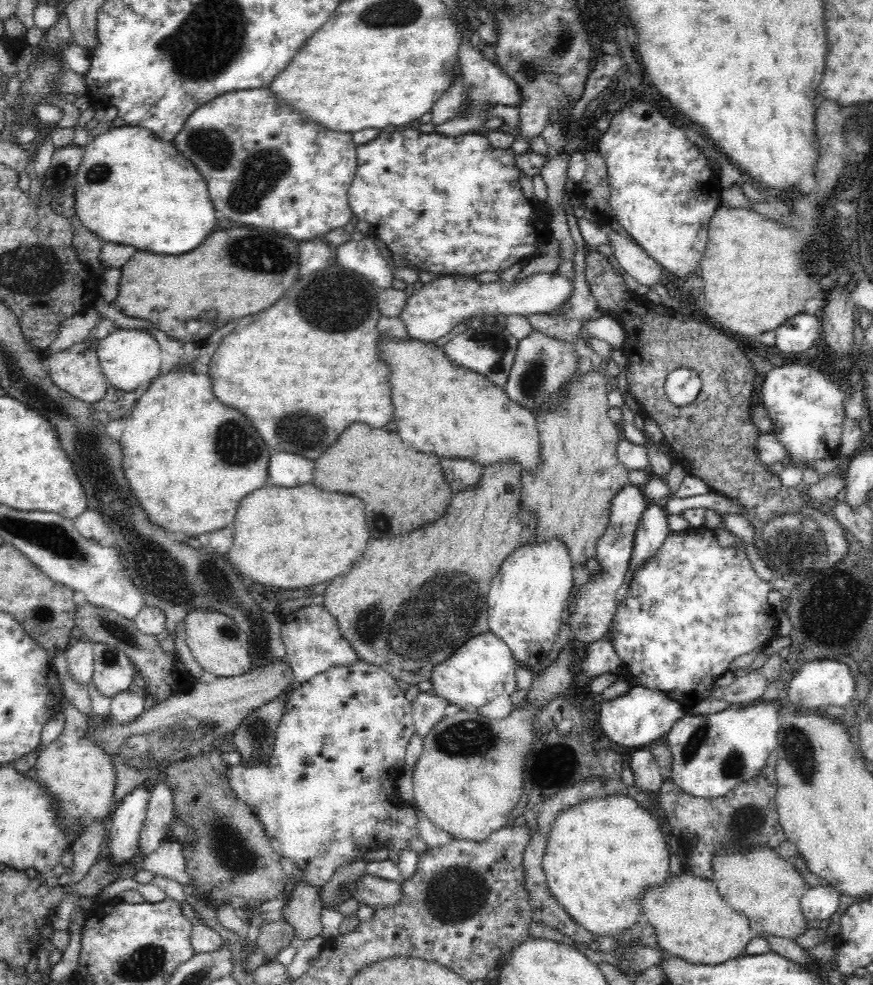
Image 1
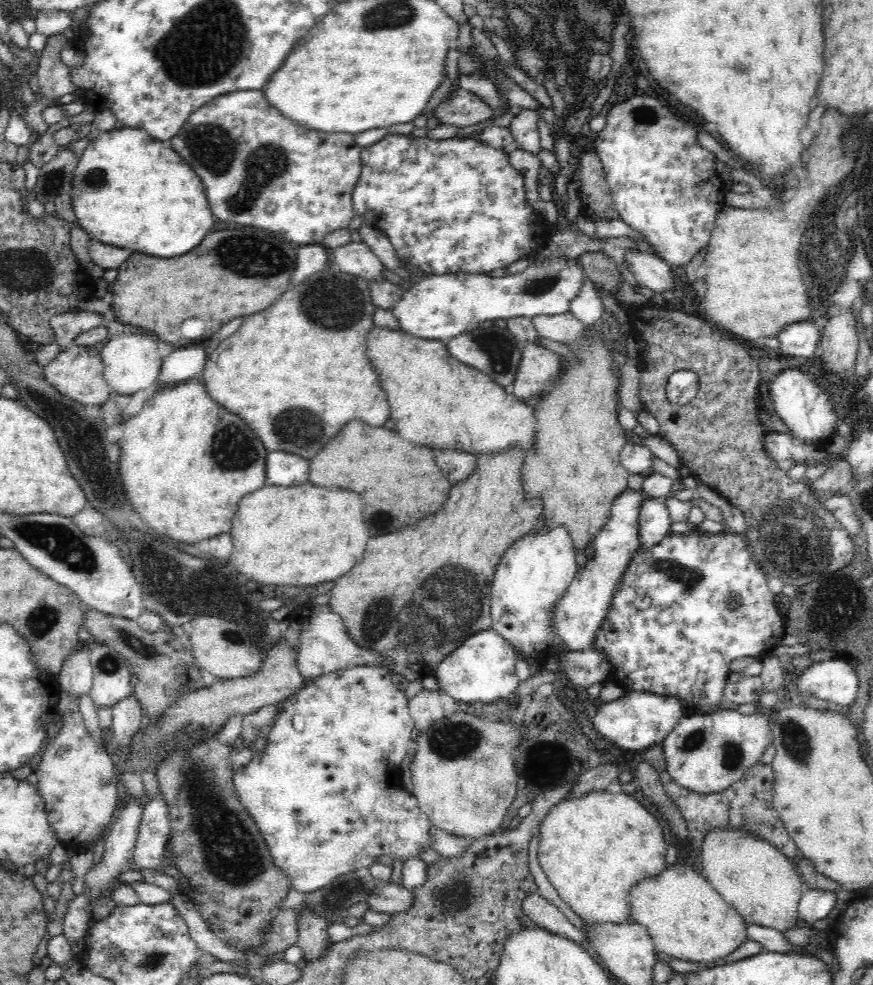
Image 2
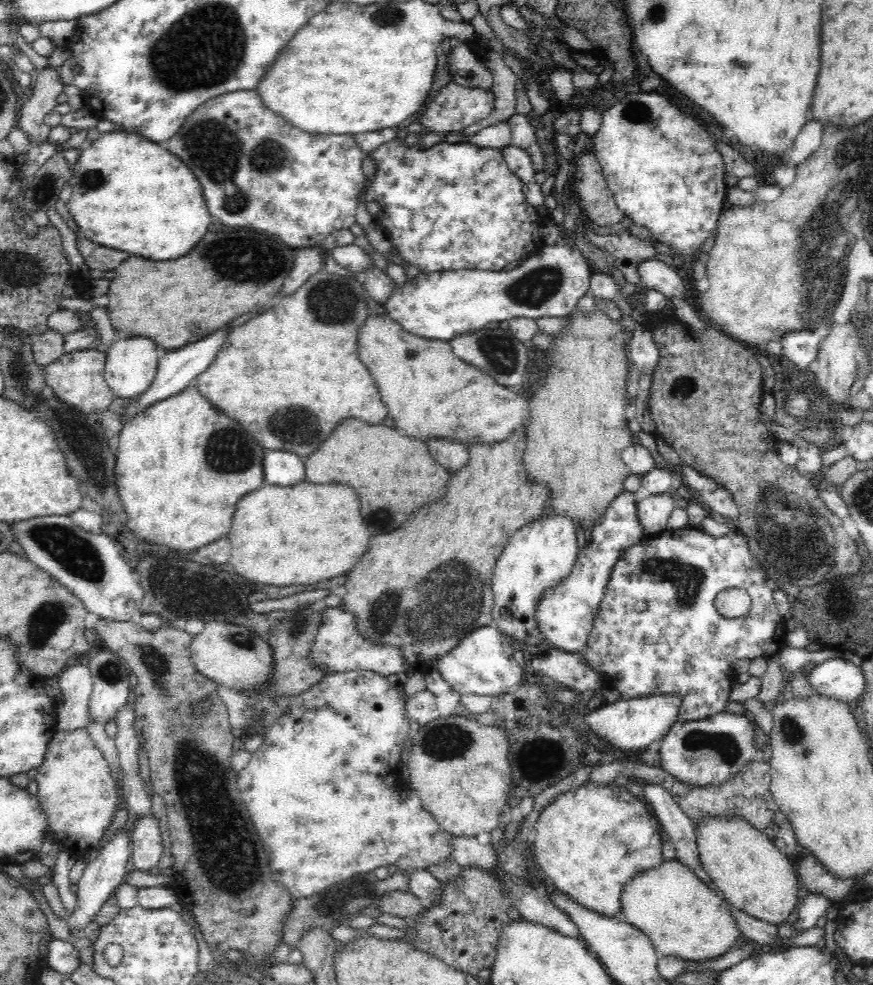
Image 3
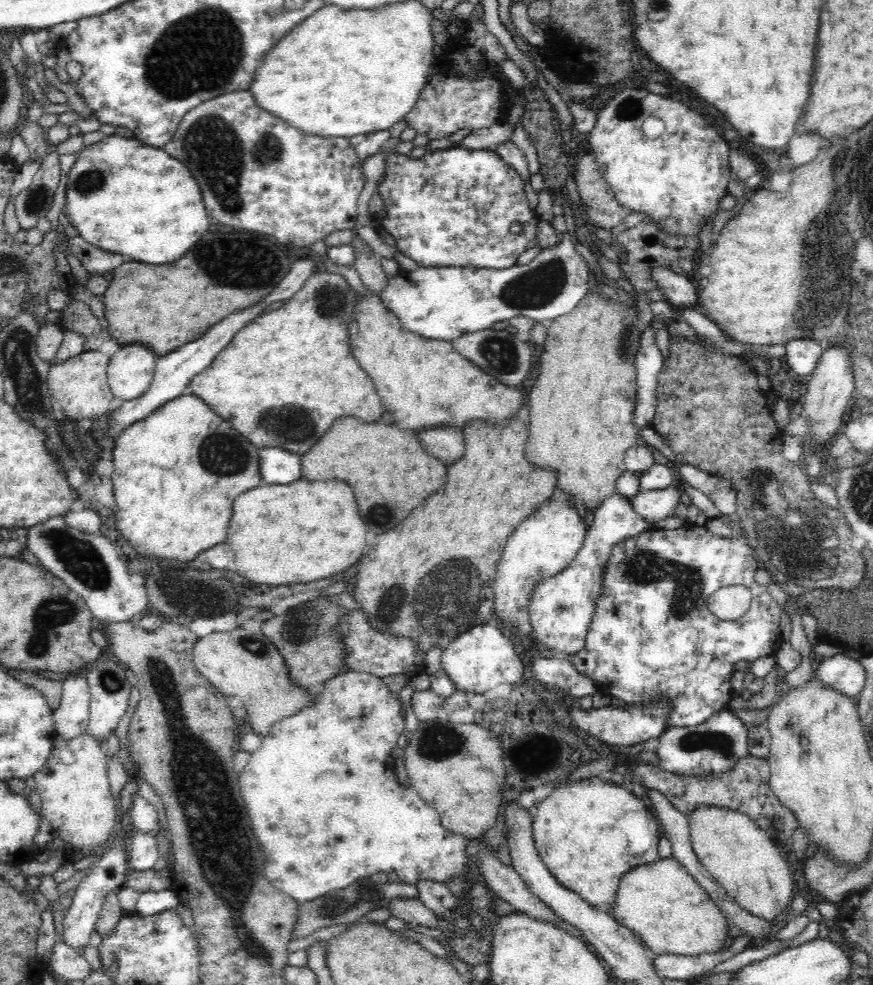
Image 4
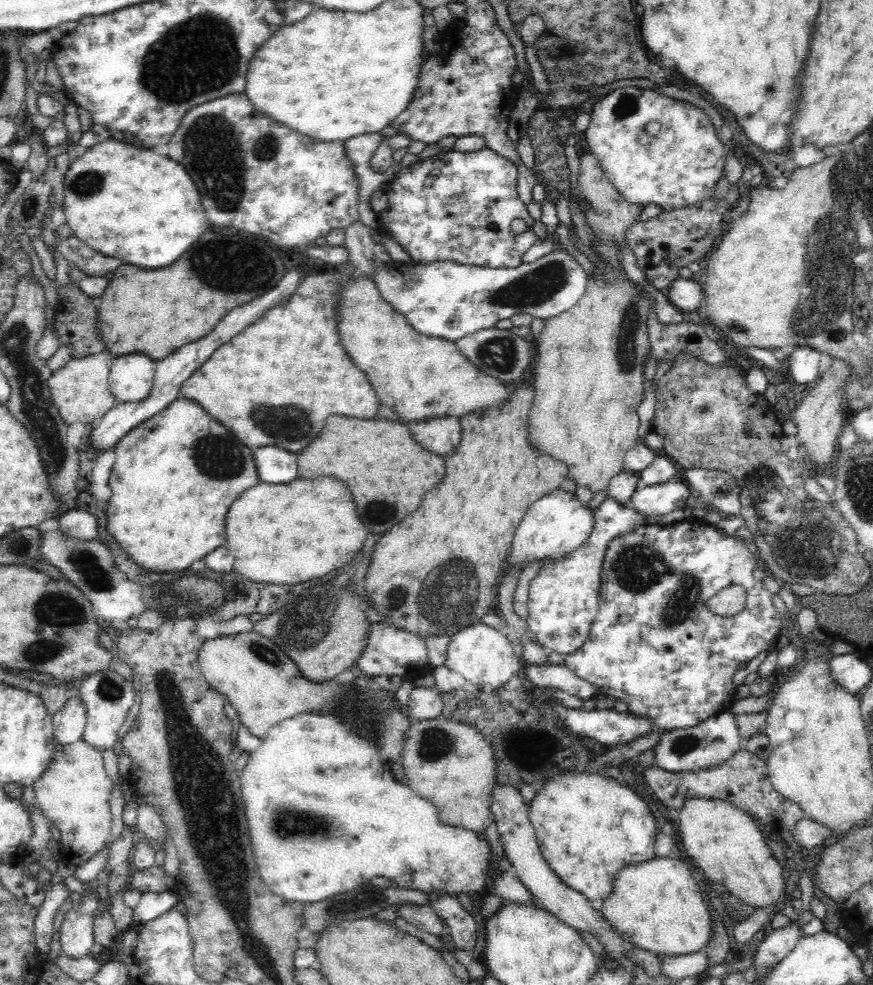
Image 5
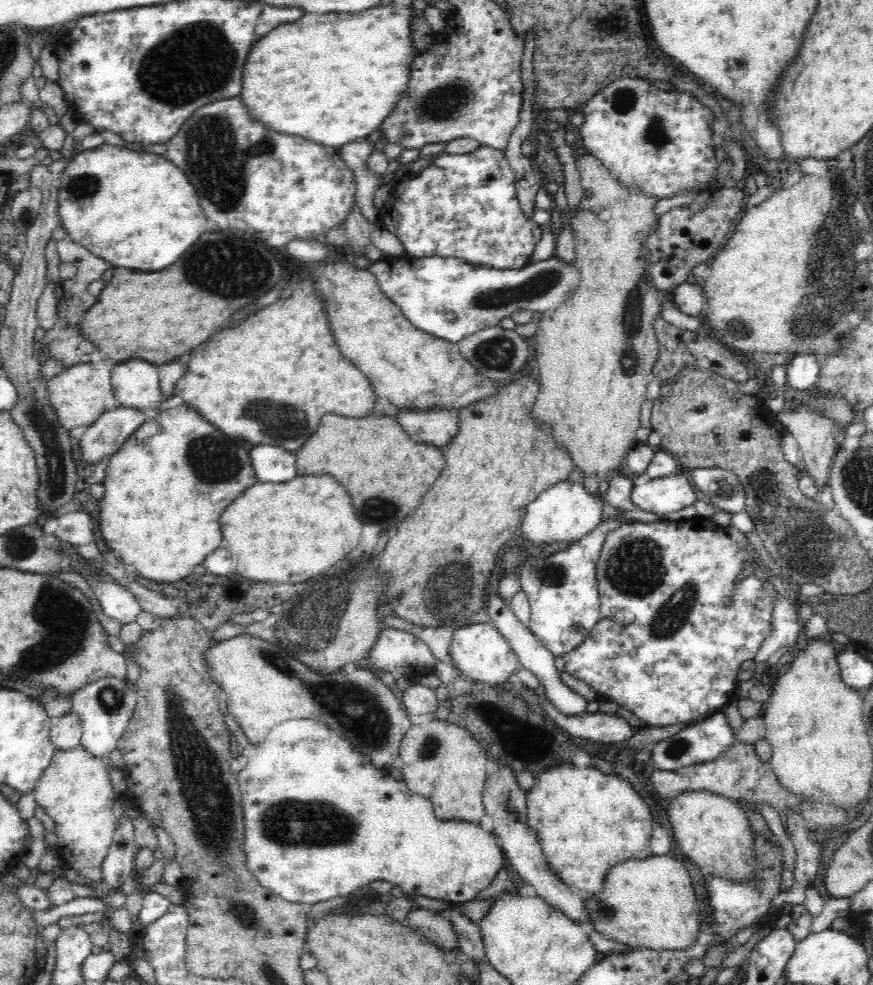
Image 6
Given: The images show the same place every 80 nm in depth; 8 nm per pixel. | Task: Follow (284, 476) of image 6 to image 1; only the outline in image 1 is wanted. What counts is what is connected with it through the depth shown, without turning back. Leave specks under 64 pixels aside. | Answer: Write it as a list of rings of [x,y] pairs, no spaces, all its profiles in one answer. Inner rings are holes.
[[[288,452],[271,454],[267,482],[269,486],[294,488],[310,484],[314,478],[314,462]]]

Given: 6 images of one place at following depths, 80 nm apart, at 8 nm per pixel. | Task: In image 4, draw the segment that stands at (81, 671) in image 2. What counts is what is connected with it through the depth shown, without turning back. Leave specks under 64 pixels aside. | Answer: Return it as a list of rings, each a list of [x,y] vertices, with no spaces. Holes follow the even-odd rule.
[[[86,674],[60,679],[61,701],[53,710],[55,729],[62,738],[74,738],[87,730],[89,722],[89,683]]]

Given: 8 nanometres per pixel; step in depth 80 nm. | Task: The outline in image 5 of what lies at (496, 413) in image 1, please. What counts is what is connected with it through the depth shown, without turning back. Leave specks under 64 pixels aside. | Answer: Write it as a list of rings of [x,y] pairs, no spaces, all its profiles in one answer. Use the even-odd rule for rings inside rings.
[[[358,276],[356,280],[346,282],[342,290],[342,306],[338,310],[338,318],[340,342],[346,348],[348,356],[354,360],[354,365],[369,378],[380,404],[396,412],[400,416],[398,420],[404,424],[420,422],[408,424],[408,428],[414,440],[434,454],[442,454],[442,457],[446,458],[459,445],[461,442],[459,420],[463,415],[486,408],[498,408],[510,398],[510,388],[497,378],[481,372],[469,362],[455,342],[426,337],[411,328],[406,323],[404,315],[382,299],[376,283],[368,277]]]

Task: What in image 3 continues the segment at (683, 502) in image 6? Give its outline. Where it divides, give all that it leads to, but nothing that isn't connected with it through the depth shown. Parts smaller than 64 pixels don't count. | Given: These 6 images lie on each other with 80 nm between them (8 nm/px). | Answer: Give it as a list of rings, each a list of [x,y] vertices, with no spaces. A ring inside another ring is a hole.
[[[670,490],[660,494],[660,496],[648,496],[648,498],[644,496],[644,500],[637,500],[637,513],[638,520],[642,525],[642,538],[655,539],[662,535],[663,532],[668,531],[668,519],[674,504],[675,498],[670,496]]]

